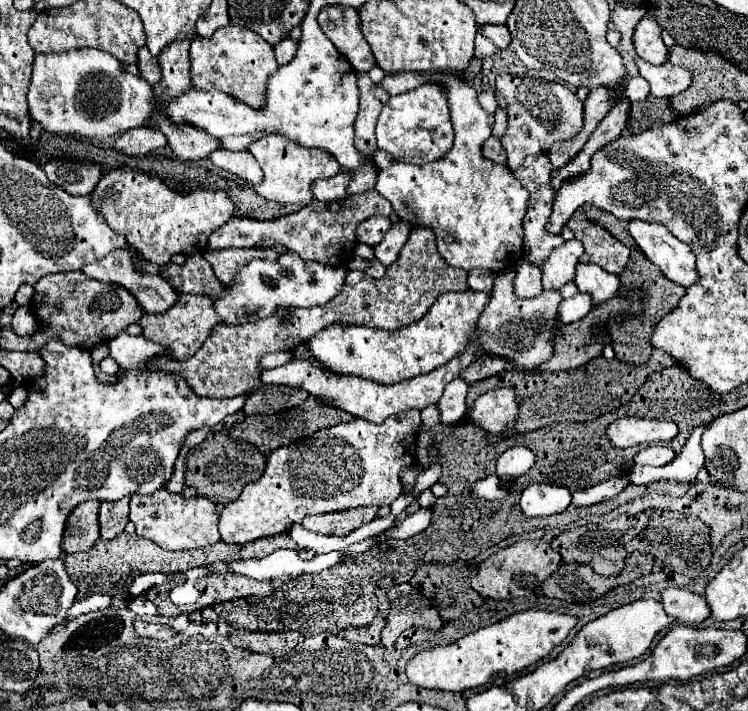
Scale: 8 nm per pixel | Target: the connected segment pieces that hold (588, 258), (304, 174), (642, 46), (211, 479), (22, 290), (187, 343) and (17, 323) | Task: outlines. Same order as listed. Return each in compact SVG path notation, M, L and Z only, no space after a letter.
M578 209L578 213L570 217L568 227L572 229L574 237L584 245L584 255L580 257L582 263L600 265L604 271L616 275L624 269L628 261L626 247L610 233L606 233L600 225L590 223L582 209Z
M268 135L252 141L248 145L248 151L256 157L264 171L264 181L254 189L268 201L276 201L280 205L310 205L310 201L314 199L310 193L310 183L338 175L338 171L342 171L336 159L330 157L330 153L326 153L324 149L302 149L300 145L292 145L292 141L288 143L278 135Z
M642 17L634 29L634 51L638 57L652 65L664 65L668 61L668 47L660 37L660 27L654 19Z
M208 433L202 445L188 451L184 479L188 487L196 487L200 497L206 497L212 503L222 507L234 501L238 493L242 493L244 485L248 485L250 481L256 481L262 475L264 465L266 465L264 455L258 453L254 447L232 443L224 433Z
M23 284L18 289L14 300L19 306L24 306L30 303L33 294L34 294L33 286Z
M178 293L178 301L174 303L174 307L170 307L166 313L160 313L160 315L144 313L138 323L142 325L142 331L144 331L142 335L146 339L168 349L168 353L174 361L184 361L184 359L190 359L204 345L204 341L212 335L212 329L216 325L220 325L222 319L216 313L212 297Z
M18 307L10 325L18 335L30 335L30 333L34 333L38 329L38 321L30 313L30 307Z

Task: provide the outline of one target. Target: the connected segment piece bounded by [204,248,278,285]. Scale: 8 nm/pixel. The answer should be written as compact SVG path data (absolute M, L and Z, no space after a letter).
M271 248L266 249L224 249L224 251L212 251L208 249L204 253L204 259L212 265L216 277L224 283L230 285L234 281L234 275L252 259L276 259L276 251Z

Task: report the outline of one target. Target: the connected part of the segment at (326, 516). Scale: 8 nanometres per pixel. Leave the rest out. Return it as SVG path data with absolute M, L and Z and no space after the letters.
M356 507L346 511L310 515L302 521L302 527L320 535L346 535L352 529L372 521L376 517L378 507Z

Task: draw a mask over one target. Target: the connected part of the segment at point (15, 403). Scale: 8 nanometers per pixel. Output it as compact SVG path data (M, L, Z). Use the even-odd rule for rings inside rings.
M18 385L18 387L14 387L12 393L8 395L8 401L10 401L10 405L12 405L14 409L22 409L22 407L26 405L26 401L28 401L28 395L30 395L30 391L28 391L26 387Z

